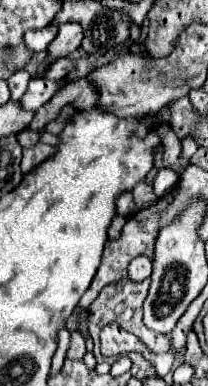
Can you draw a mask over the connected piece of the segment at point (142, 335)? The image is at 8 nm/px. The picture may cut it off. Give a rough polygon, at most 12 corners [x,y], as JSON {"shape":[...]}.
{"shape":[[148,280],[104,288],[88,306],[94,358],[100,352],[100,328],[118,322],[152,352],[170,348],[168,336],[142,324]]}

